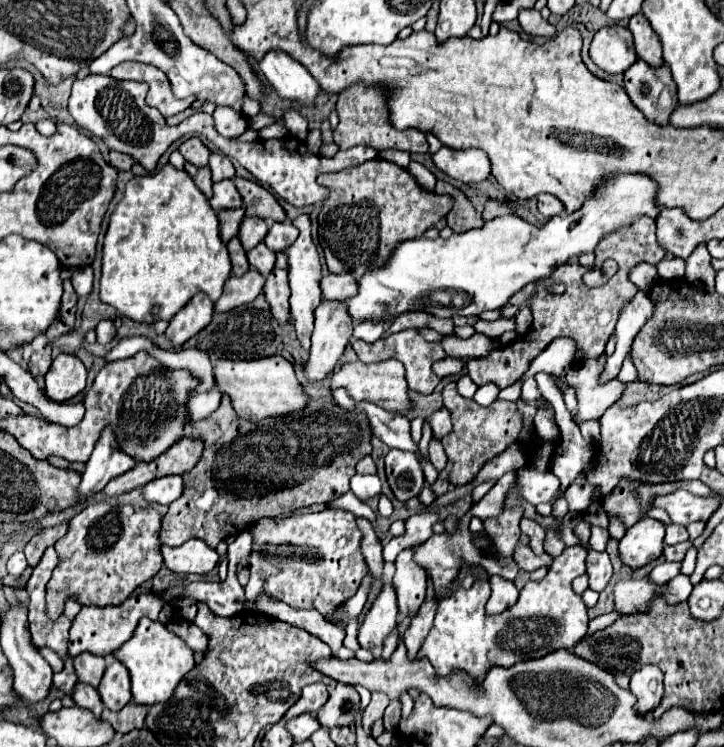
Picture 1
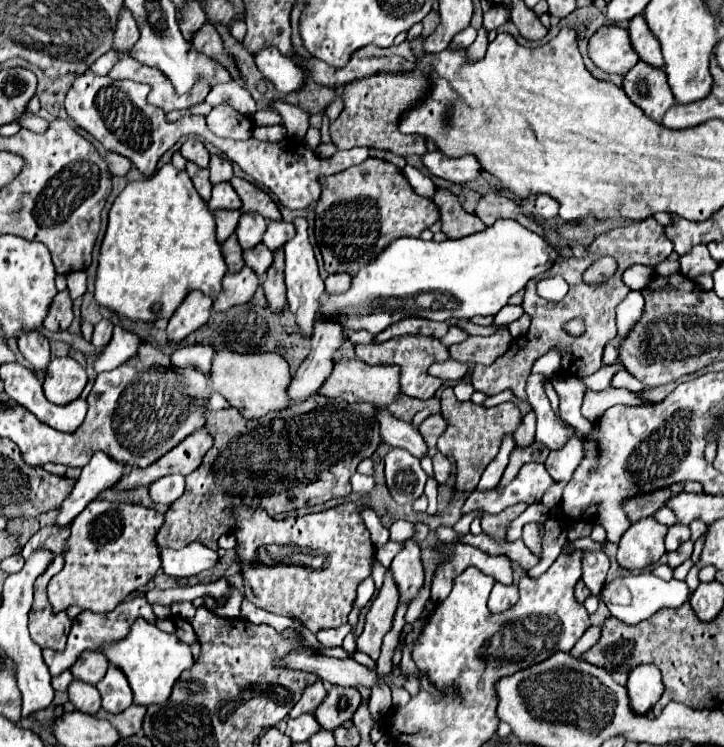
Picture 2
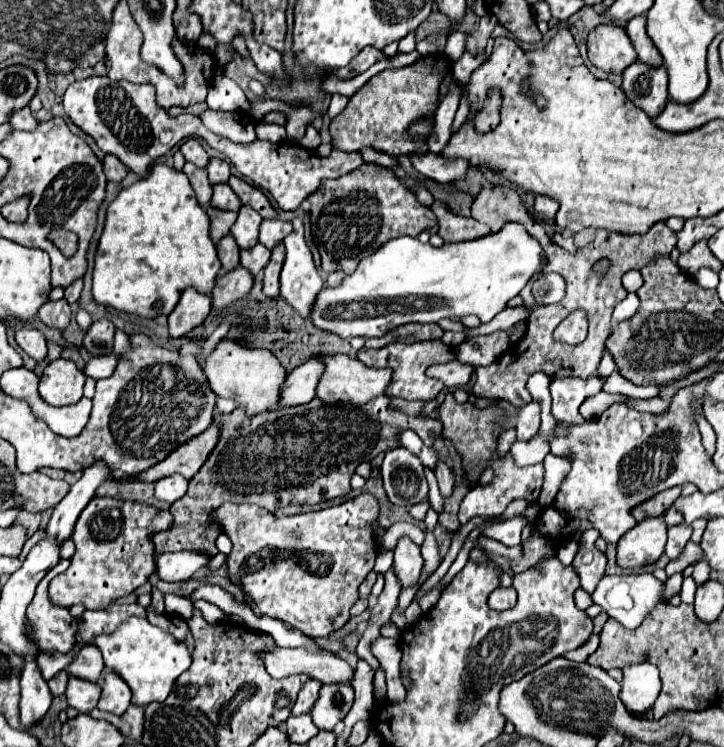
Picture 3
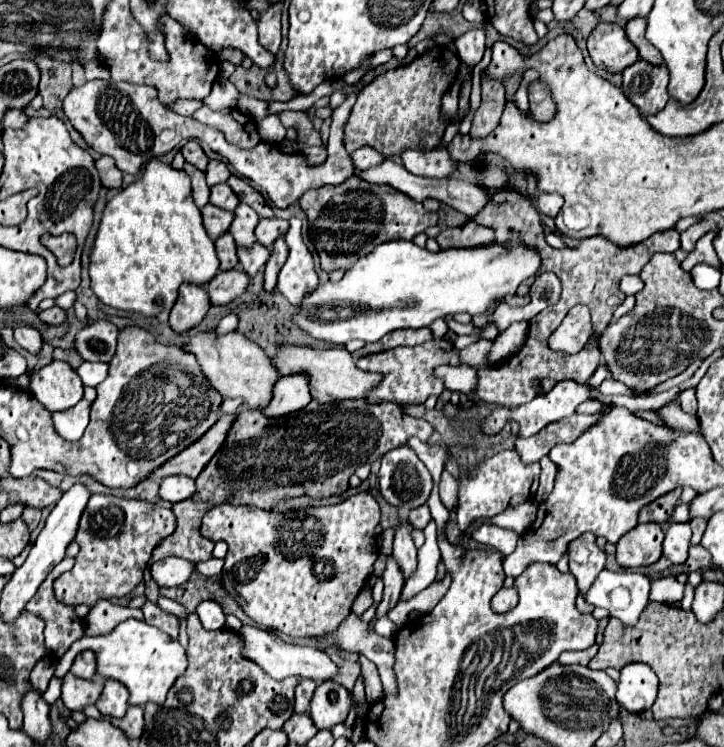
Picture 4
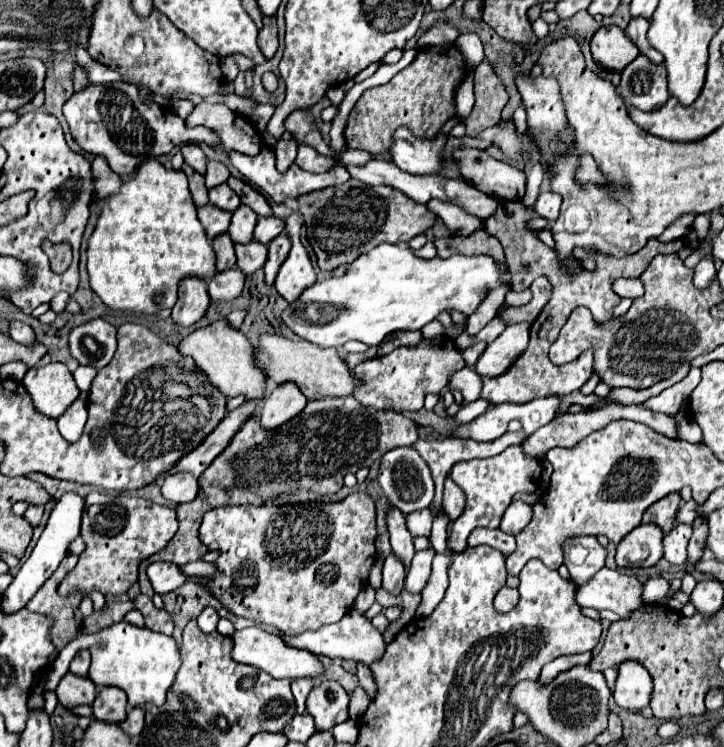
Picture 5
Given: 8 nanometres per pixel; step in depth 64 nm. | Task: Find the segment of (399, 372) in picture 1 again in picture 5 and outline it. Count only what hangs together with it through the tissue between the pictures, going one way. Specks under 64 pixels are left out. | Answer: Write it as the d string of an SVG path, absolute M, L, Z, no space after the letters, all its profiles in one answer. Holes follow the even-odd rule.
M262 336L260 346L256 348L256 362L264 368L266 376L276 384L282 382L296 382L300 384L304 396L308 400L316 398L346 398L362 384L354 372L348 368L344 358L338 354L336 348L320 348L310 344L308 340L288 340L282 336Z

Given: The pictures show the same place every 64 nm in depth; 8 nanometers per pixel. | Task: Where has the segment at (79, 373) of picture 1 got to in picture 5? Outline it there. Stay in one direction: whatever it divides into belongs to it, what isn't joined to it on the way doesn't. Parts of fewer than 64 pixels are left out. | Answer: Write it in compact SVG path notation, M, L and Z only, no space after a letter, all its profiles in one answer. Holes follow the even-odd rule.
M60 362L40 368L30 368L22 384L32 396L36 410L52 418L58 418L80 396L72 372Z

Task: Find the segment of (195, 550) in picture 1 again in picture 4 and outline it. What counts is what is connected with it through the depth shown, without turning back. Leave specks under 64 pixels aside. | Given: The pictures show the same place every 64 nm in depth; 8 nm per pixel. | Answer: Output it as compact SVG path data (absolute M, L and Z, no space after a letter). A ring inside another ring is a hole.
M170 556L154 562L150 566L150 572L152 572L152 578L158 582L158 586L180 586L190 578L194 568L196 568L196 562L180 556Z

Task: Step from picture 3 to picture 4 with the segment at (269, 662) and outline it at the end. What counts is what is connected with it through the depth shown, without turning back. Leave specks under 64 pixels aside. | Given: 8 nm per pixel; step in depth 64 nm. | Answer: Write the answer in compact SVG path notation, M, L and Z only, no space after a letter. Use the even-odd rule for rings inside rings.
M242 626L240 636L244 636L244 642L246 642L244 656L254 660L260 668L264 668L266 674L270 674L276 680L282 680L282 678L288 678L288 676L300 676L300 678L326 682L326 680L334 680L338 676L340 668L330 660L330 656L324 650L278 642L272 636L268 636L268 632L264 632L262 628L256 628L256 626Z

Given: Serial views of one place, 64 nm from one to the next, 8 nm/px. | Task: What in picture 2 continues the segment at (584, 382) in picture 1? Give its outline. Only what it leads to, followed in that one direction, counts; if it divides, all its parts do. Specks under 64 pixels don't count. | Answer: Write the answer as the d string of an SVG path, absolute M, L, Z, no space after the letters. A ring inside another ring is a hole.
M610 386L610 388L600 390L600 392L588 390L584 394L584 400L582 400L582 416L588 418L590 422L596 422L614 404L636 406L636 404L642 404L642 400L636 398L632 392L628 392L626 388Z

